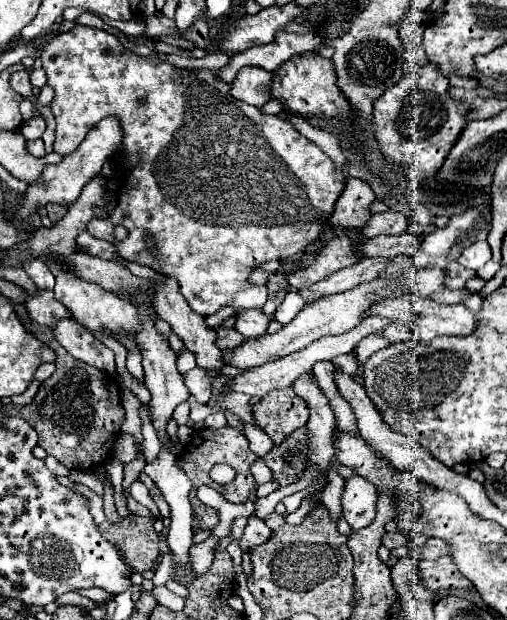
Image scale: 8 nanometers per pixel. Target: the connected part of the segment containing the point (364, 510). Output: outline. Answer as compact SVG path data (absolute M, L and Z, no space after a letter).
M352 475L344 479L340 503L342 515L348 521L348 525L354 531L364 529L374 521L376 515L376 487L360 475Z

